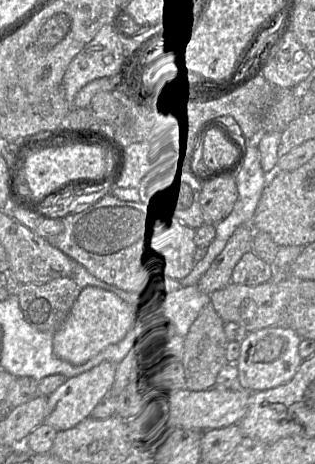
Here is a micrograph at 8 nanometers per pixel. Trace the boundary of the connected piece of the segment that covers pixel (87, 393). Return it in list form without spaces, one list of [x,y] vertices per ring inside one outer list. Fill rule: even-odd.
[[[103,361],[94,368],[69,378],[47,398],[47,417],[44,423],[64,431],[89,417],[103,397],[112,389],[117,364]]]

